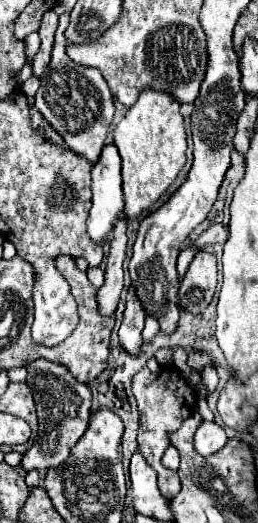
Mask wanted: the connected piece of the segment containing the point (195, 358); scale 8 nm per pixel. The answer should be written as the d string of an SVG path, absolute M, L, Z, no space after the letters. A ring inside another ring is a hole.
M190 350L190 354L188 354L188 364L192 366L192 368L198 368L200 372L202 372L202 368L206 366L206 364L210 364L212 360L210 360L210 356L208 354L204 354L204 352L198 352L198 350Z

